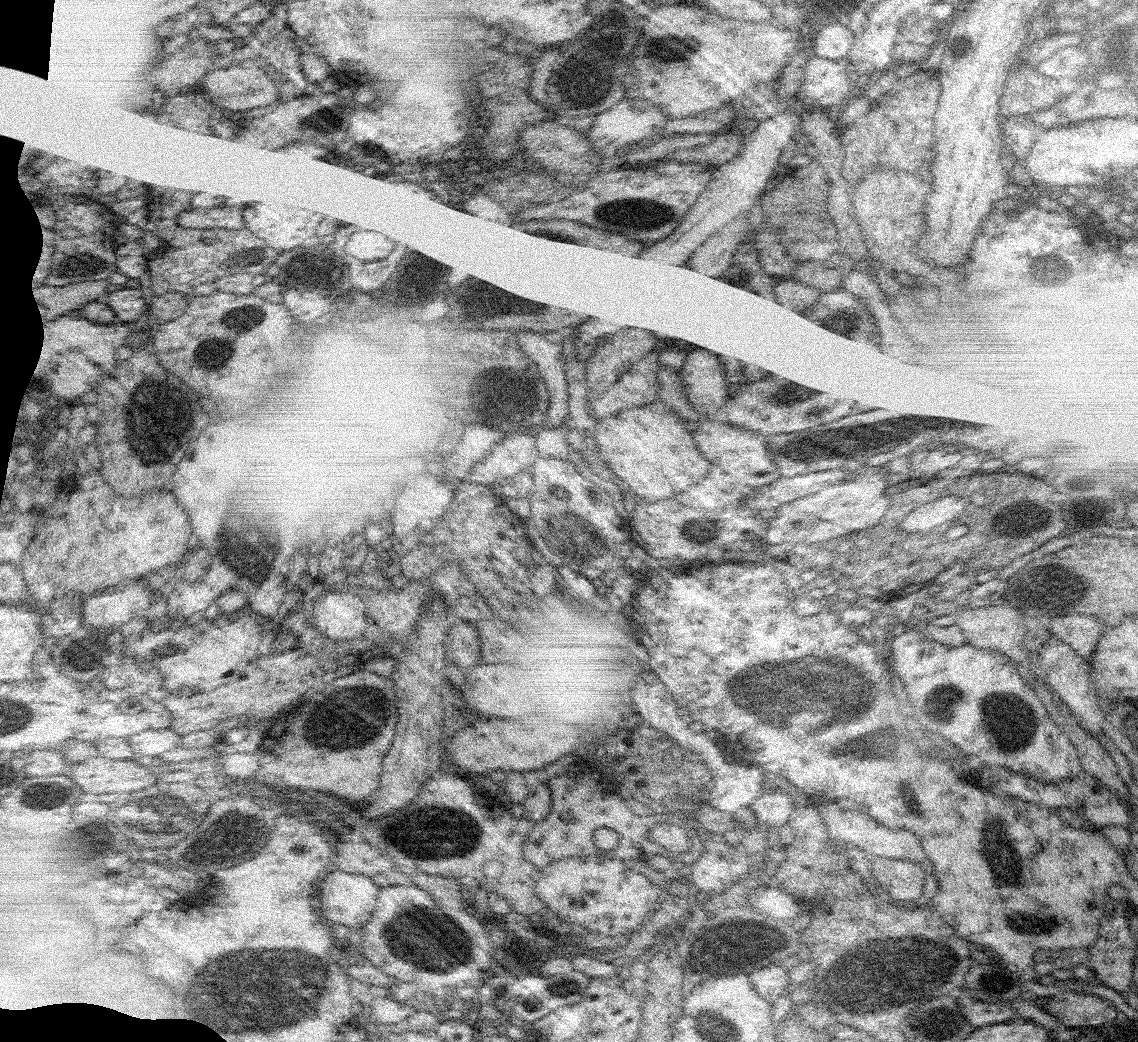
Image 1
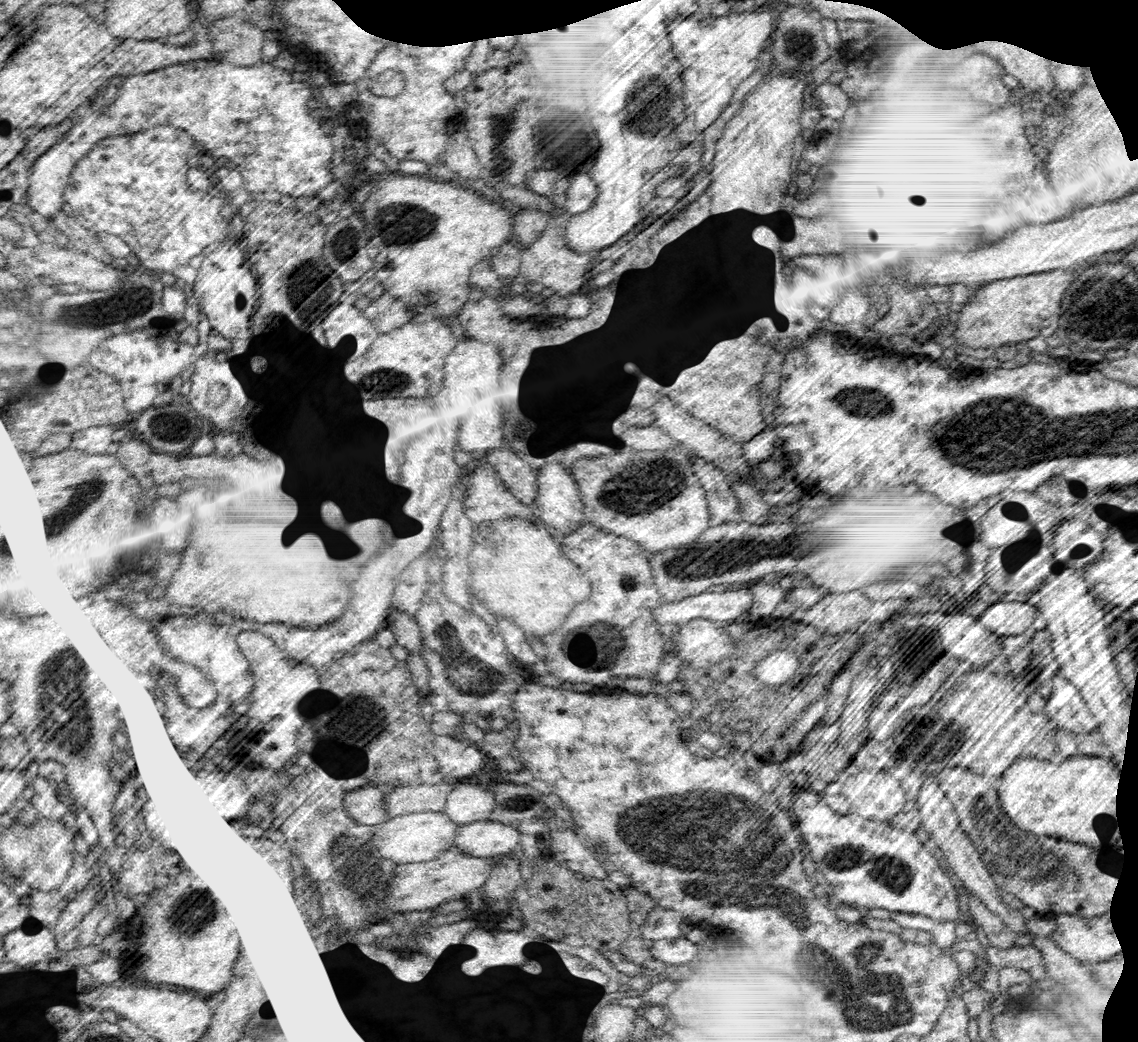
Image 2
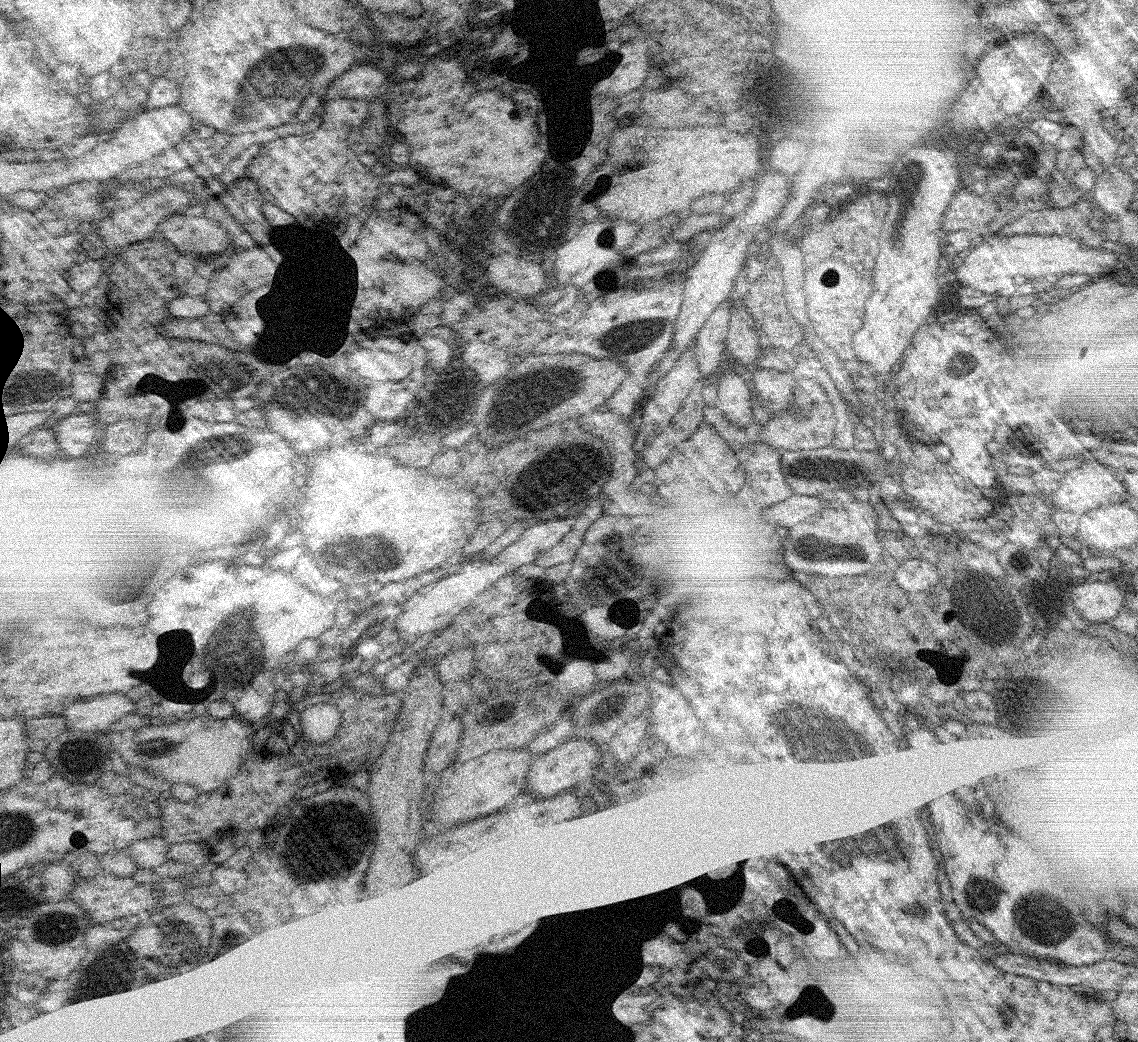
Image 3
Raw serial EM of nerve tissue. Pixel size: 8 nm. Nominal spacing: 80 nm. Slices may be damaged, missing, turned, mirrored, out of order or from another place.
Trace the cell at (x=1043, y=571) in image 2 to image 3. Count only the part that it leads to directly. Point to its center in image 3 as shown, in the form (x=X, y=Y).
(x=1112, y=527)

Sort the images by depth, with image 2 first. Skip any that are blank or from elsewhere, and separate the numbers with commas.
2, 1, 3

